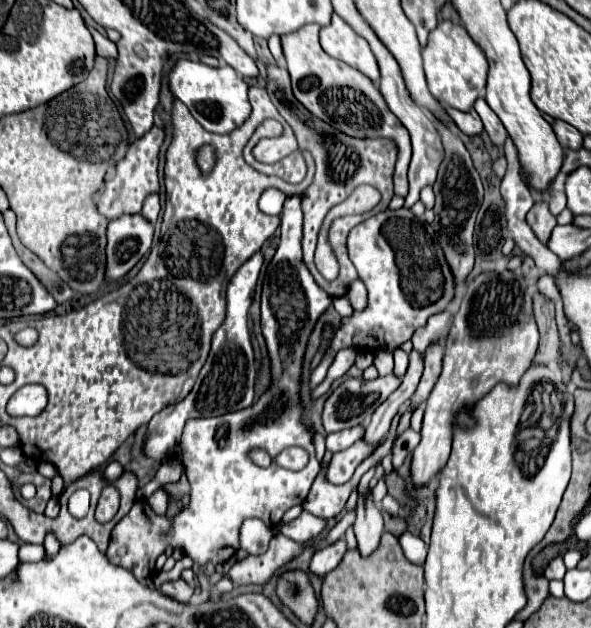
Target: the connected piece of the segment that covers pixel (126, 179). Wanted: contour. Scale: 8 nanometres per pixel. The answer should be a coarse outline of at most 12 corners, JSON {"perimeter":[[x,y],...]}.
{"perimeter":[[153,125],[131,143],[105,183],[101,215],[139,213],[159,191],[165,131]]}

